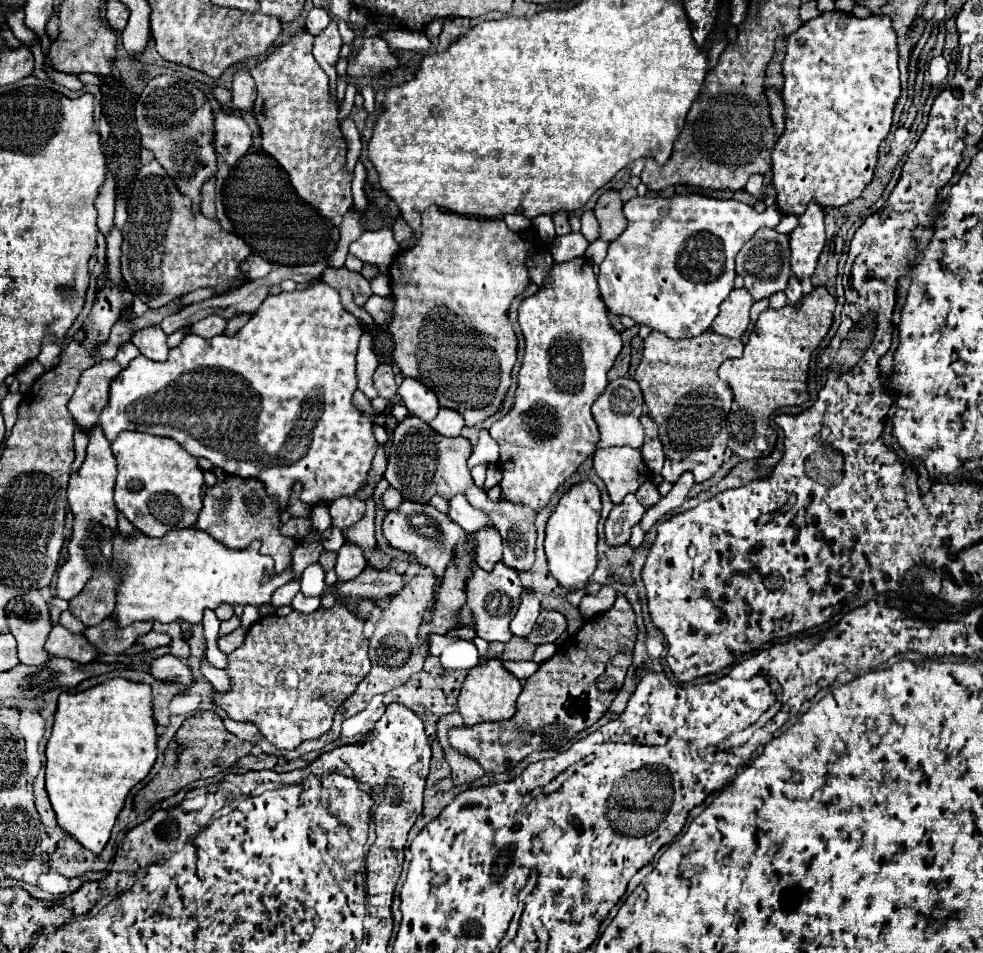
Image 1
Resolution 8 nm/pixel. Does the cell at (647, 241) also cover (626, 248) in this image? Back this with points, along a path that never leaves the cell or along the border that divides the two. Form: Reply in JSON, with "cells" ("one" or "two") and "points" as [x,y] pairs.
{"cells":"one","points":[[634,240]]}

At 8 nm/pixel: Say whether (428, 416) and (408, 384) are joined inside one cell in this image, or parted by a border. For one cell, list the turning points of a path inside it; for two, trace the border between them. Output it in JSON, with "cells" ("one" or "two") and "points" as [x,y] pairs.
{"cells":"one","points":[[411,401]]}

